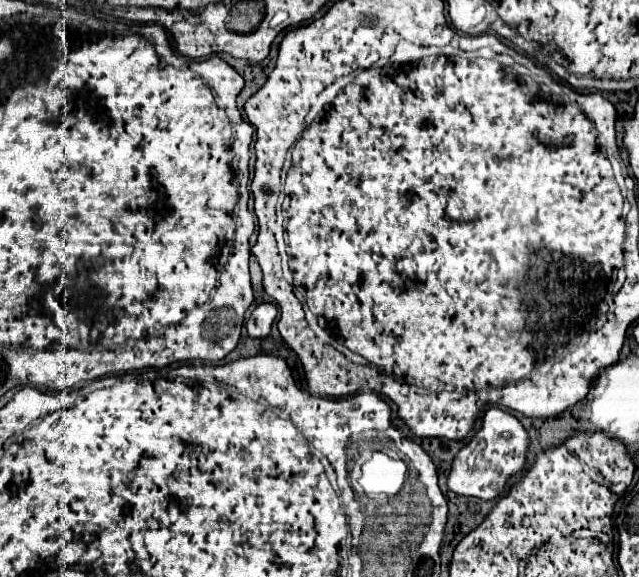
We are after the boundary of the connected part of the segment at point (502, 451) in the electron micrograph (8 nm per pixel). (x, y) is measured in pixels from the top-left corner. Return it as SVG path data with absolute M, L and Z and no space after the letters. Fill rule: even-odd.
M493 406L483 414L481 430L455 456L447 484L457 494L475 496L481 500L493 500L505 490L507 482L513 476L523 472L529 446L531 446L531 440L523 424L513 414Z

